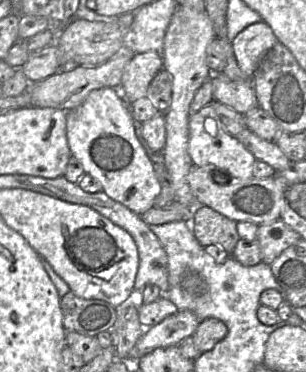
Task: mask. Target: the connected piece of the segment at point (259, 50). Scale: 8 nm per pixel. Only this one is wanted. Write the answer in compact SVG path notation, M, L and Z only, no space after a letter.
M261 21L242 30L232 42L232 49L241 71L252 79L260 62L276 44L271 27Z

